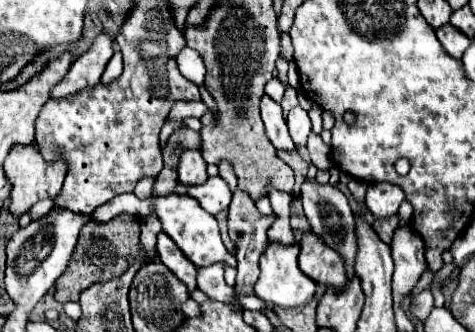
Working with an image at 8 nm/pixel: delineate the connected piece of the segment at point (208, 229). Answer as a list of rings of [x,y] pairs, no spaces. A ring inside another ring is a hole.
[[[121,194],[115,196],[111,202],[105,202],[103,206],[99,206],[99,210],[95,210],[95,218],[97,222],[105,222],[113,216],[119,216],[121,212],[133,214],[137,218],[143,218],[151,212],[157,212],[157,218],[161,220],[162,230],[165,234],[169,234],[175,244],[183,250],[183,254],[195,264],[195,266],[209,266],[213,262],[225,261],[230,266],[236,268],[236,257],[227,251],[221,242],[219,236],[219,226],[215,216],[207,214],[199,202],[195,202],[195,198],[191,196],[181,196],[181,194],[169,194],[169,196],[149,196],[147,200],[139,200],[135,194]]]

